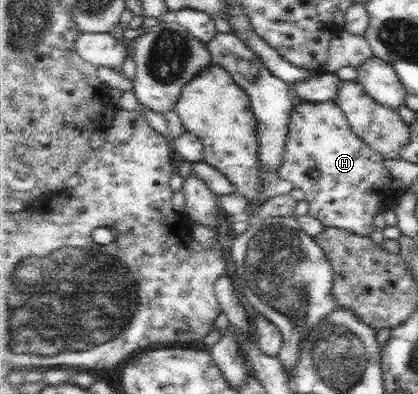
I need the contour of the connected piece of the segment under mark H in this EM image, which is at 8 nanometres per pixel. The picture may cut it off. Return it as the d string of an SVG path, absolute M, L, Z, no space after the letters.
M336 100L303 101L296 105L292 117L281 178L291 181L295 188L305 192L307 201L311 204L311 214L322 220L327 227L341 227L363 236L372 235L376 231L376 217L390 205L392 208L398 206L402 197L394 189L392 167L387 164L387 157L375 151L367 140L353 129L347 112Z

